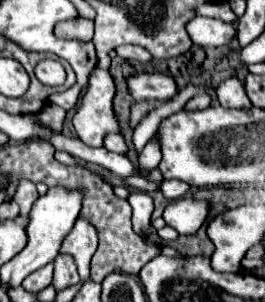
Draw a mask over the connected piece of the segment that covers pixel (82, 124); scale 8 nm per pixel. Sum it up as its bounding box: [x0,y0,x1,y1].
[73,68,119,146]

